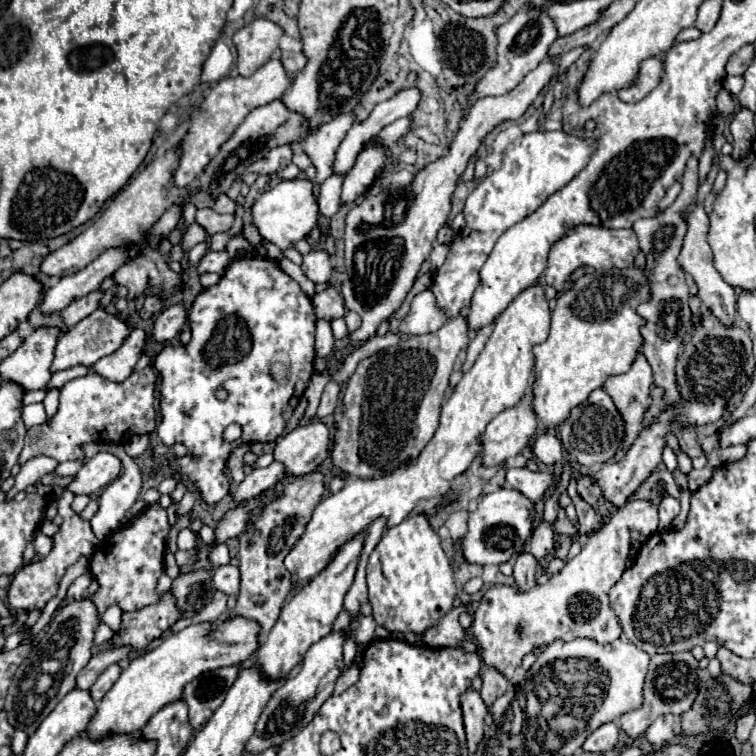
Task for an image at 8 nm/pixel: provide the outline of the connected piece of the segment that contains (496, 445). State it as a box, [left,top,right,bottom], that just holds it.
[482,392,538,466]

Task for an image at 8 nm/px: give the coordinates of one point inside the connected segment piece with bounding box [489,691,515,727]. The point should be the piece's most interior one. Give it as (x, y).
(502, 703)

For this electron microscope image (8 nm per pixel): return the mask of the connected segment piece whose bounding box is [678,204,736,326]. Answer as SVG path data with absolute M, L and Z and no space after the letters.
M692 204L688 208L686 222L688 222L688 232L678 258L680 266L694 278L702 304L720 320L720 324L732 326L736 322L736 292L728 282L724 282L724 278L720 276L720 272L716 272L716 266L712 264L712 248L708 244L708 214L704 212L702 206Z

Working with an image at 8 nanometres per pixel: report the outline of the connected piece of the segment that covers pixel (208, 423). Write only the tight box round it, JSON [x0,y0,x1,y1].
[154,254,316,504]

